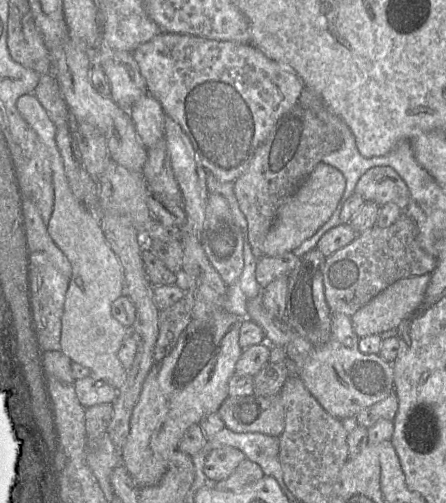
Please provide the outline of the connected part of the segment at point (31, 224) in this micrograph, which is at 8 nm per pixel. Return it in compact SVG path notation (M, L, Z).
M22 199L22 209L28 259L30 260L31 254L42 251L64 275L70 278L71 264L51 239L47 224L43 222L34 203L29 199Z

